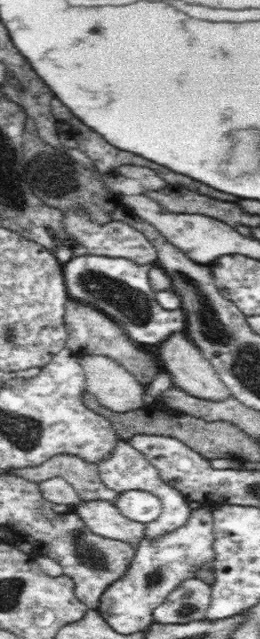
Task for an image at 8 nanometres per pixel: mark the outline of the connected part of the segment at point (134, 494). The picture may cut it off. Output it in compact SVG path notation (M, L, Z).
M130 490L124 494L118 494L116 506L126 518L132 518L134 522L142 522L148 526L148 522L156 522L162 514L162 502L158 496L142 490Z

